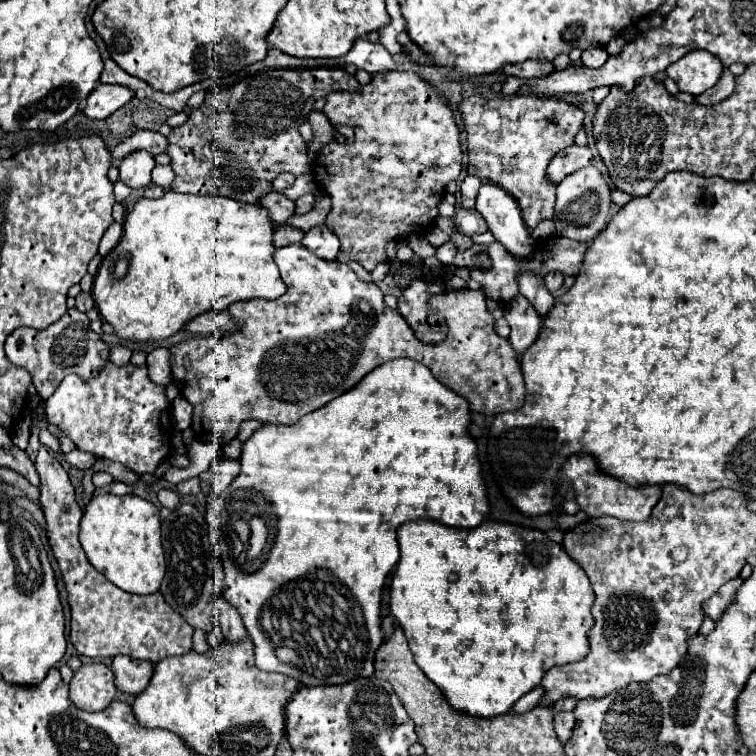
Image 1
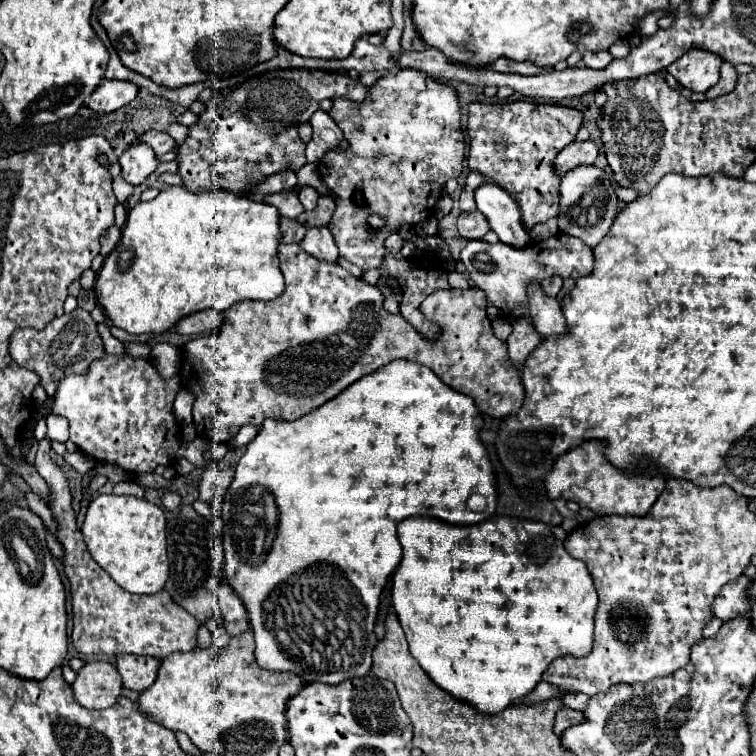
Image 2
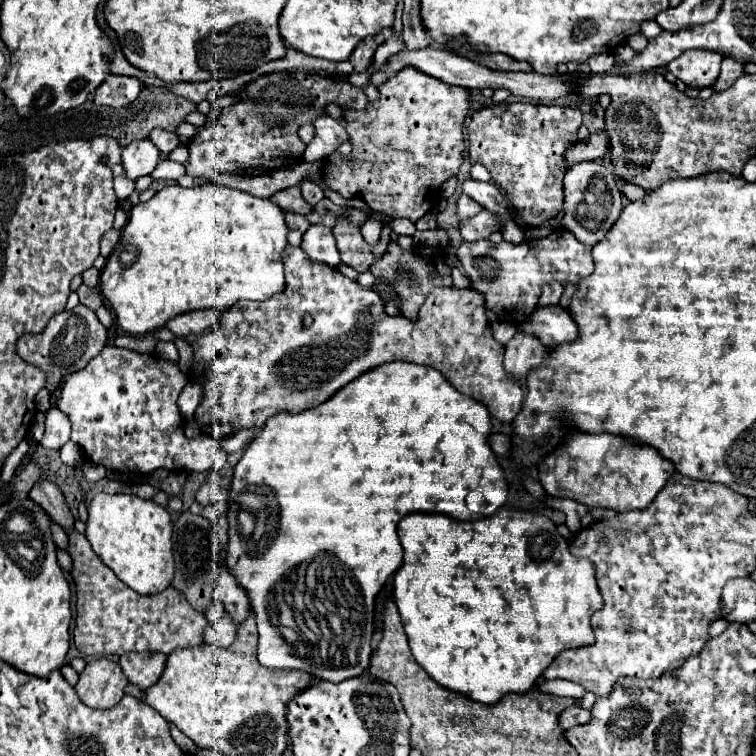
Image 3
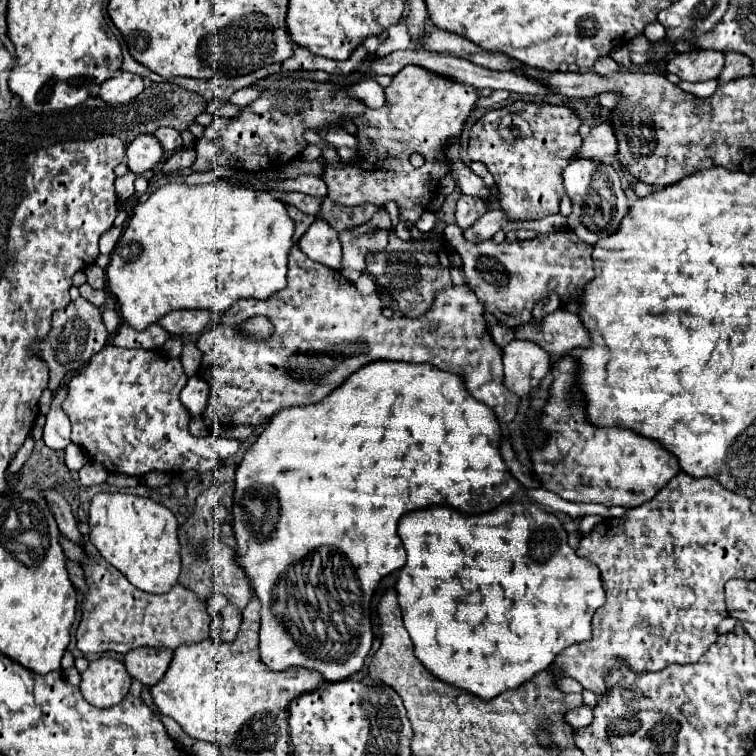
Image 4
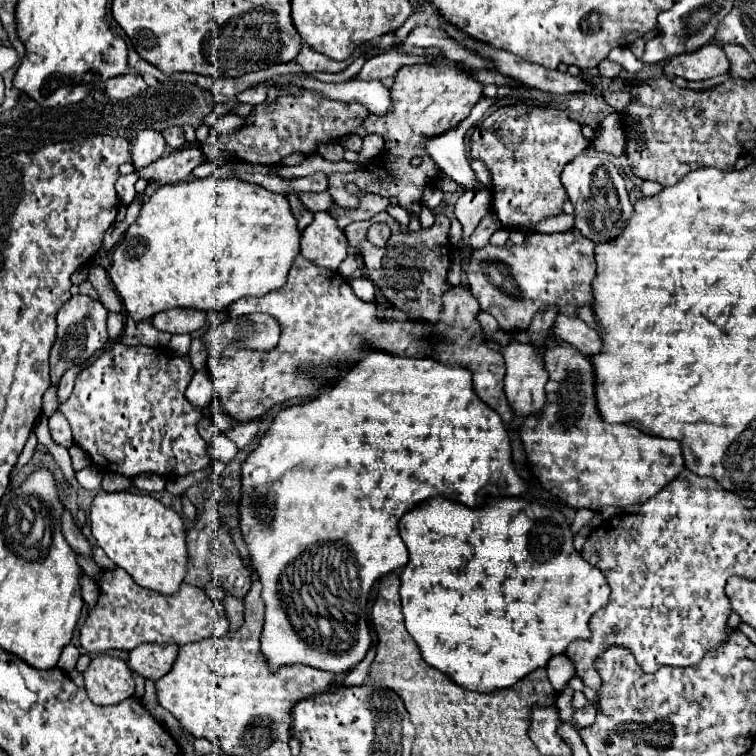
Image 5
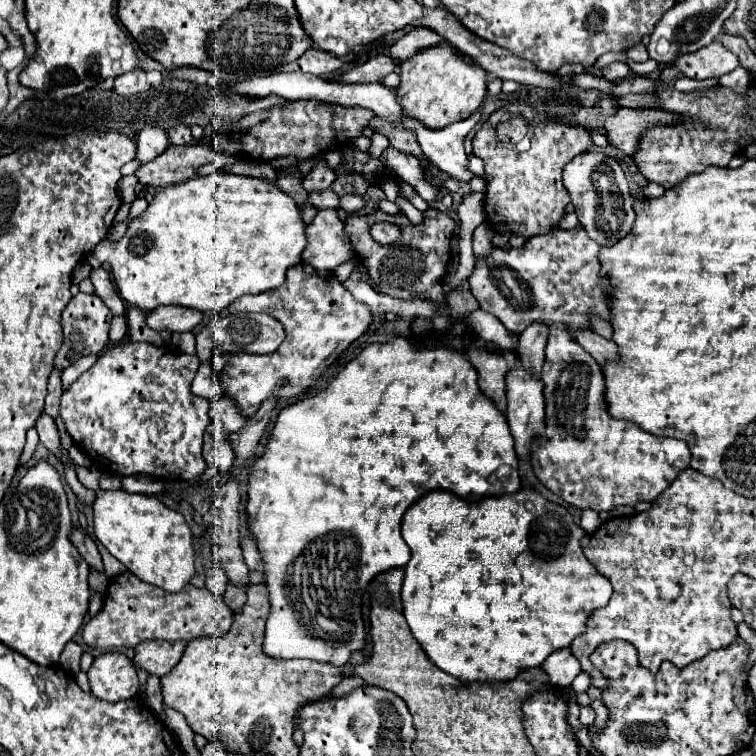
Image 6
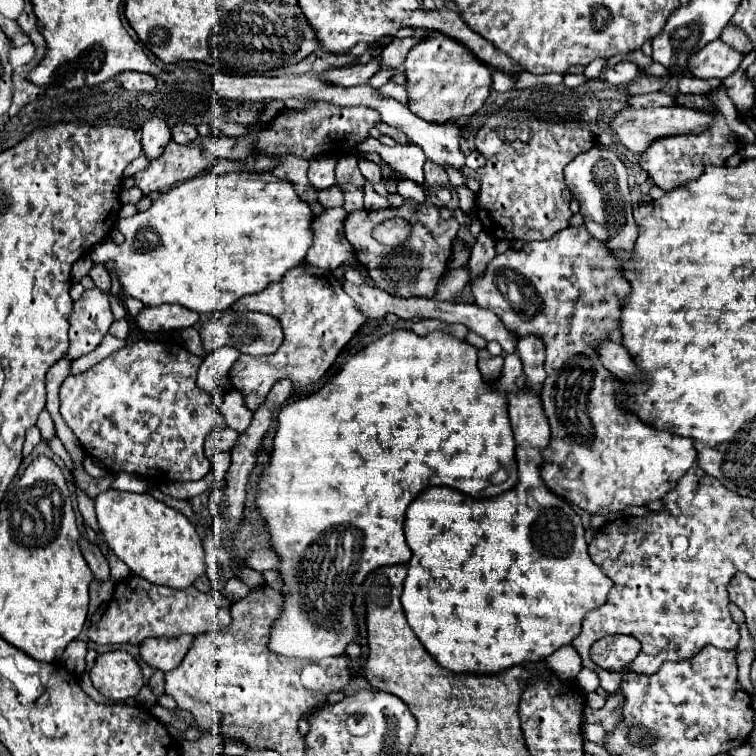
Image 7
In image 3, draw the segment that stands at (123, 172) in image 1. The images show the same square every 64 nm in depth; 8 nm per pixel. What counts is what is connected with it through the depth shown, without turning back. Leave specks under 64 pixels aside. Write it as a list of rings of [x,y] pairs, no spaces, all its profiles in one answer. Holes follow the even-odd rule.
[[[136,140],[136,142],[128,144],[122,152],[124,174],[126,174],[126,178],[130,178],[134,182],[140,176],[152,174],[158,160],[160,160],[160,152],[148,140]]]

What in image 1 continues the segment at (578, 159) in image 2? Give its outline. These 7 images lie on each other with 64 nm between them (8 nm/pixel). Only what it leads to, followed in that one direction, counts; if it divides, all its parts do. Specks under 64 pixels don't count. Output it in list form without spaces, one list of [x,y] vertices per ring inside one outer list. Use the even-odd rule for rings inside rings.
[[[572,144],[564,148],[556,158],[552,158],[552,162],[548,164],[548,180],[552,180],[552,184],[560,184],[568,174],[590,164],[592,164],[590,148]]]

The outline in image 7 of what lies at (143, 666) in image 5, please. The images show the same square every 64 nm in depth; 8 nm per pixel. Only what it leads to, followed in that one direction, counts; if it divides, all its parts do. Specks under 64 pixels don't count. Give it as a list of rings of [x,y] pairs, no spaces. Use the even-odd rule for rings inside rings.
[[[178,636],[178,638],[148,638],[140,644],[140,658],[162,672],[174,670],[182,658],[186,656],[194,636]]]

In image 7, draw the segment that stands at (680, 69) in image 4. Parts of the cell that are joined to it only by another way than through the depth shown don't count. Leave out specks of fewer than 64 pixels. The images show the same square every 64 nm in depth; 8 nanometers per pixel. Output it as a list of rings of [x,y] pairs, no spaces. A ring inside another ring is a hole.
[[[714,40],[706,44],[700,52],[694,52],[688,58],[688,70],[696,78],[726,78],[730,76],[738,64],[742,62],[742,54],[724,44],[722,40]]]

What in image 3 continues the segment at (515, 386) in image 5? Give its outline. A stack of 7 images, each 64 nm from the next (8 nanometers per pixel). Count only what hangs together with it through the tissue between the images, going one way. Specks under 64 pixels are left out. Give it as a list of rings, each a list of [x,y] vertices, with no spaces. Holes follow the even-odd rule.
[[[518,332],[506,342],[506,354],[504,354],[504,368],[510,376],[514,376],[518,382],[526,382],[526,376],[532,368],[544,362],[546,350],[532,334]]]

